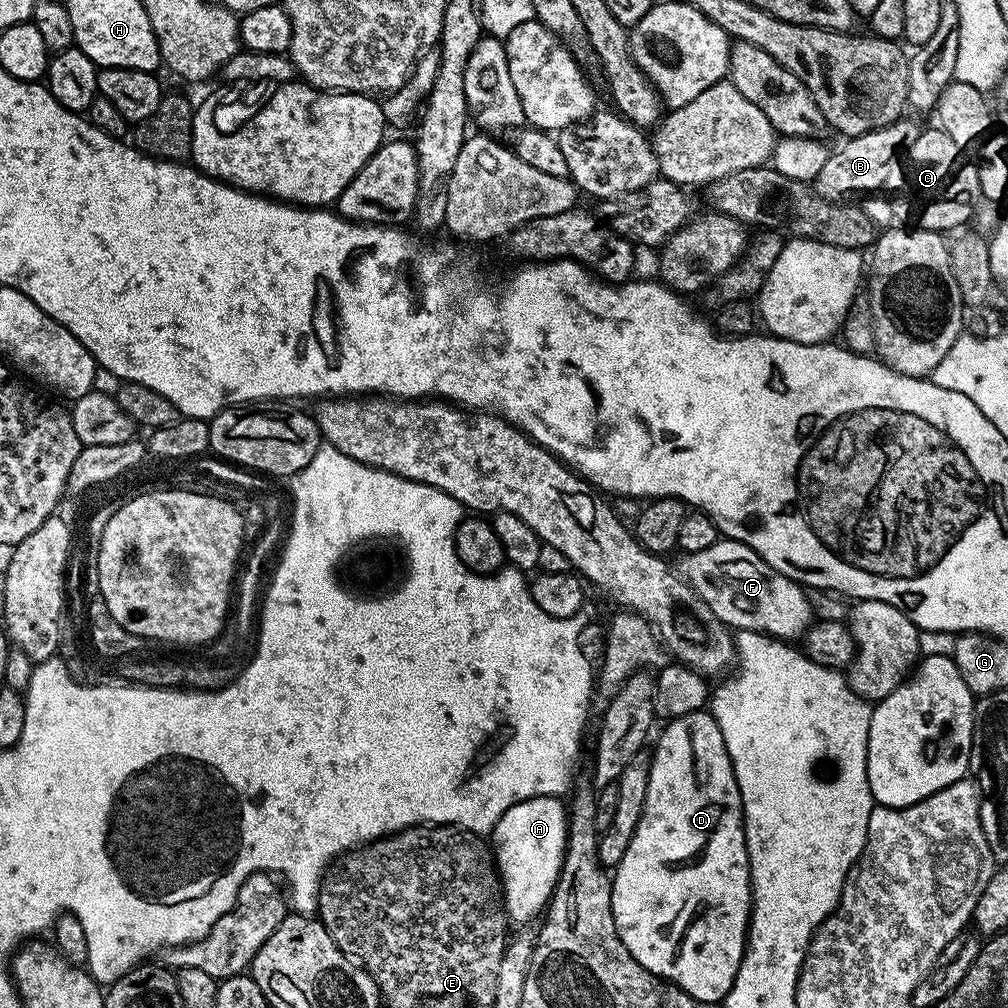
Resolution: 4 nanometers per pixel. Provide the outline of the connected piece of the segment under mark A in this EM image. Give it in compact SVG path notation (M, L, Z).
M535 796L518 802L498 818L490 833L490 847L496 857L496 867L504 889L504 911L513 925L528 926L548 907L552 892L560 880L560 867L564 861L564 847L568 845L568 813L566 804L559 796Z

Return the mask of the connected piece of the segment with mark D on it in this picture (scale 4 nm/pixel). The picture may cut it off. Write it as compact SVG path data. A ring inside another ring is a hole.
M701 710L694 714L686 714L677 720L669 720L663 725L660 737L656 740L656 749L651 749L652 765L650 778L646 786L646 806L638 809L640 817L636 820L636 829L620 856L620 865L612 876L612 909L614 922L626 950L634 954L634 958L646 970L663 980L670 980L686 994L696 1000L719 1005L728 996L734 986L734 978L740 969L744 957L744 946L748 942L748 919L752 916L752 879L748 865L746 850L746 834L744 833L744 807L742 794L738 790L738 782L734 774L734 766L730 762L730 754L726 750L726 742L722 738L722 730L718 730L718 722L712 717L711 711Z

